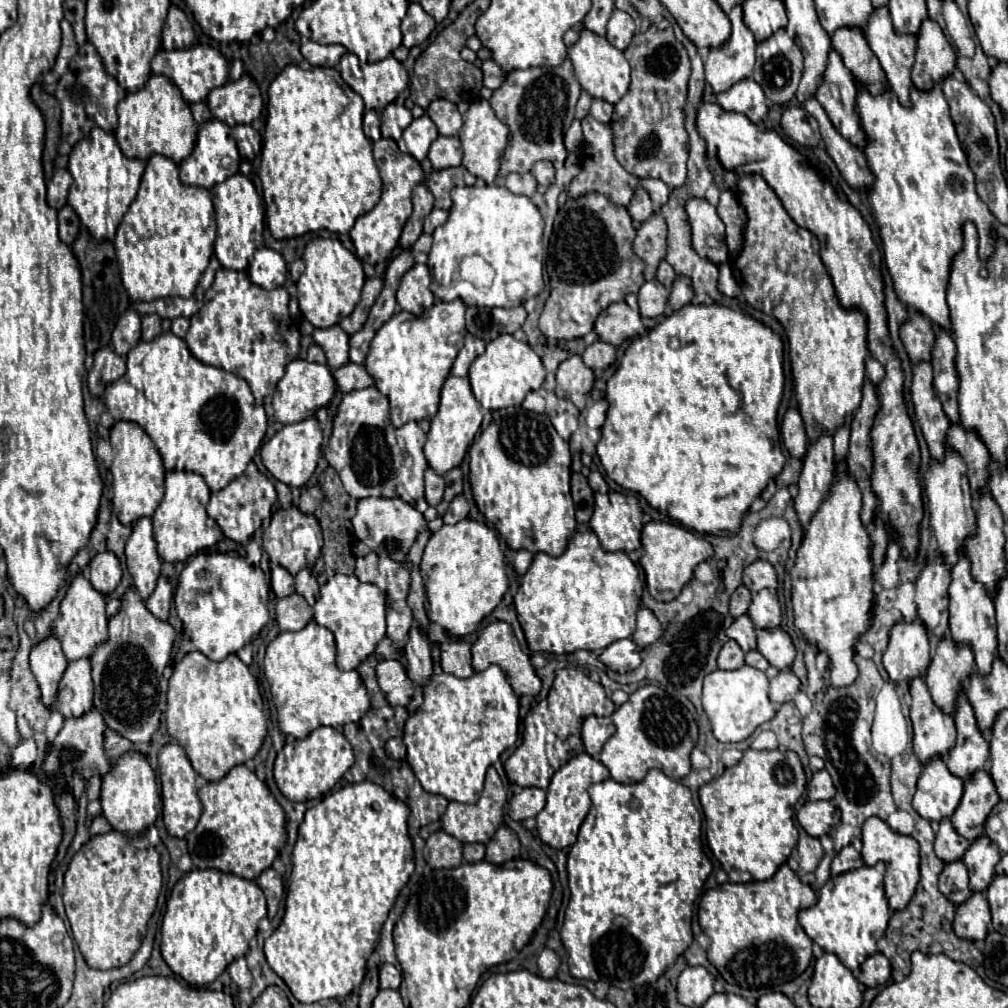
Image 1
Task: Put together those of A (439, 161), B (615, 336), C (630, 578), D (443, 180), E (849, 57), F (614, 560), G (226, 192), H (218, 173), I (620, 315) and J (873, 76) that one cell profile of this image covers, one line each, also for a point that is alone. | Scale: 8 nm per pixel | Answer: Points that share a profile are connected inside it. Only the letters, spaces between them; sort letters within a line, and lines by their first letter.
A
B I
C F
D
E J
G
H

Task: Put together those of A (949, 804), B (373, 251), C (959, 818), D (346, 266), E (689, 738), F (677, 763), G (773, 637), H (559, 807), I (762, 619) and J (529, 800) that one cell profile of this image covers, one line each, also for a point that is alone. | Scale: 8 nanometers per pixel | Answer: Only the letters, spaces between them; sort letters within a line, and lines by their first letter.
A
B
C
D
E F
G
H
I
J

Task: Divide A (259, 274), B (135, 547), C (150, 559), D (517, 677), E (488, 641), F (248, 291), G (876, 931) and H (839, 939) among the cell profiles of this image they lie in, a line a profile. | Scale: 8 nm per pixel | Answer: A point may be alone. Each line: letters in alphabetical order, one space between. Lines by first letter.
A
B C
D E
F
G H

